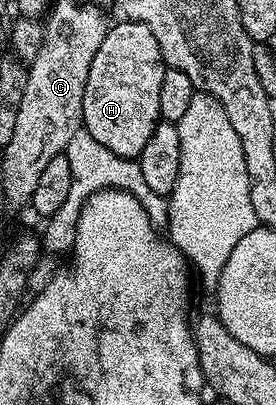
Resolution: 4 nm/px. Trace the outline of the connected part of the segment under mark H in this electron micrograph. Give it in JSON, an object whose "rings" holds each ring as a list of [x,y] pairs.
{"rings":[[[121,22],[107,30],[100,49],[96,49],[96,57],[92,57],[92,69],[88,69],[88,81],[84,85],[82,126],[100,145],[112,149],[112,153],[125,159],[137,159],[144,145],[148,145],[152,129],[160,122],[160,85],[167,66],[162,62],[160,45],[146,23]]]}

